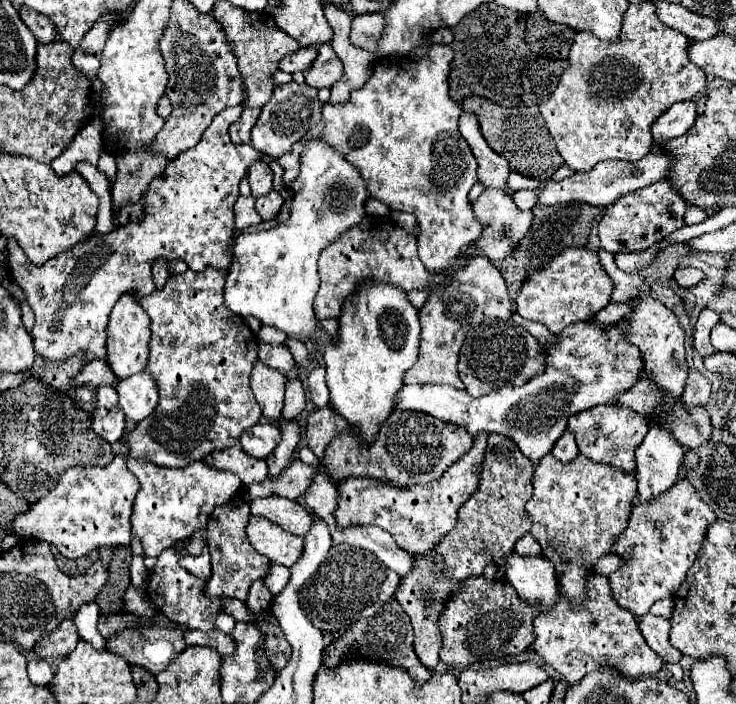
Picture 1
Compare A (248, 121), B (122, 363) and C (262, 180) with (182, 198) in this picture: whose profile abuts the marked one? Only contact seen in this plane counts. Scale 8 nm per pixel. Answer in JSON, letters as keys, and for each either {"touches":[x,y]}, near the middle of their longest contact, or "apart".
{"A":{"touches":[229,133]},"B":{"touches":[109,317]},"C":{"touches":[253,163]}}

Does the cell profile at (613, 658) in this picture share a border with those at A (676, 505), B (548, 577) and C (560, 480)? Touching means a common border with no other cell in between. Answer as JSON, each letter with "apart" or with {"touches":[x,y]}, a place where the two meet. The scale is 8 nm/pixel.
{"A":{"touches":[615,600]},"B":{"touches":[555,600]},"C":{"touches":[570,598]}}

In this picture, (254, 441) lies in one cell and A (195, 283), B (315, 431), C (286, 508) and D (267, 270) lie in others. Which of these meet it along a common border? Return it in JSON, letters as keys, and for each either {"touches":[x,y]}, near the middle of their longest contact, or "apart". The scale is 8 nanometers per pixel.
{"A":{"touches":[247,429]},"B":"apart","C":"apart","D":"apart"}

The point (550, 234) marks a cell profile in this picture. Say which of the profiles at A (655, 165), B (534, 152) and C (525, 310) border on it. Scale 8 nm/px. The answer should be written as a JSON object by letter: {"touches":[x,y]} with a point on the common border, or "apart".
{"A":{"touches":[568,202]},"B":"apart","C":{"touches":[552,258]}}

